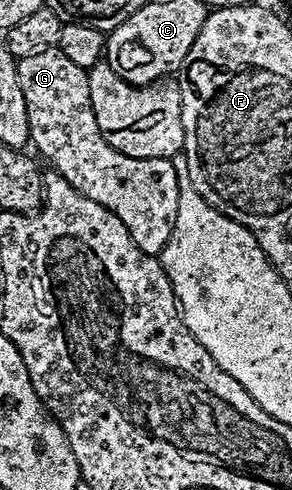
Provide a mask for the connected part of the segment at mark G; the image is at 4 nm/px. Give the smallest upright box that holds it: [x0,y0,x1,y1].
[16,48,180,255]

